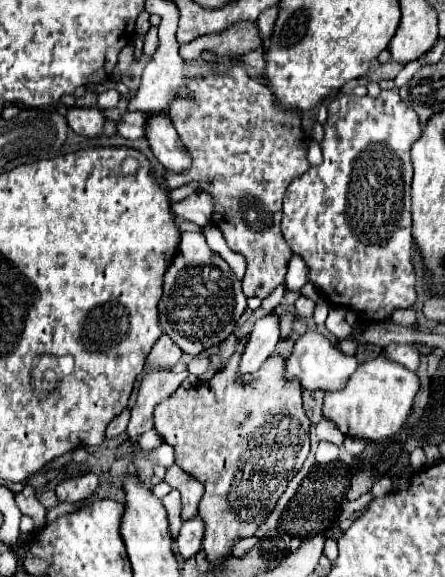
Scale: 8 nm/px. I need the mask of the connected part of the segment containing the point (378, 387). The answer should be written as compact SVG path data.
M380 354L360 364L360 368L348 378L342 390L326 392L322 414L324 418L332 420L344 436L364 440L384 440L396 434L406 422L418 388L420 382L412 370Z

